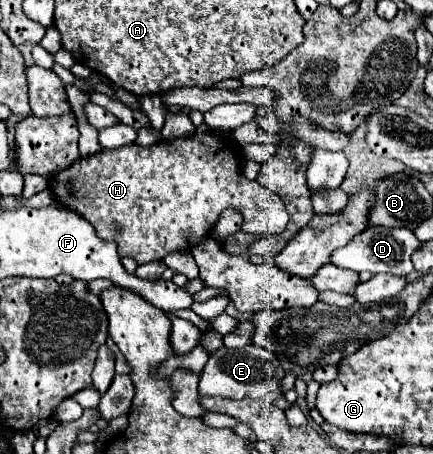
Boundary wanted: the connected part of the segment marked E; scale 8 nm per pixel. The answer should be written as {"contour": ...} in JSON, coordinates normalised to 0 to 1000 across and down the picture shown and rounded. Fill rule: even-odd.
{"contour":[[[566,762],[566,767],[506,767],[483,780],[483,797],[473,802],[460,837],[460,868],[464,872],[506,872],[506,877],[538,877],[538,881],[612,881],[621,868],[621,885],[640,885],[654,877],[644,859],[644,841],[658,828],[640,784],[603,762]]]}

